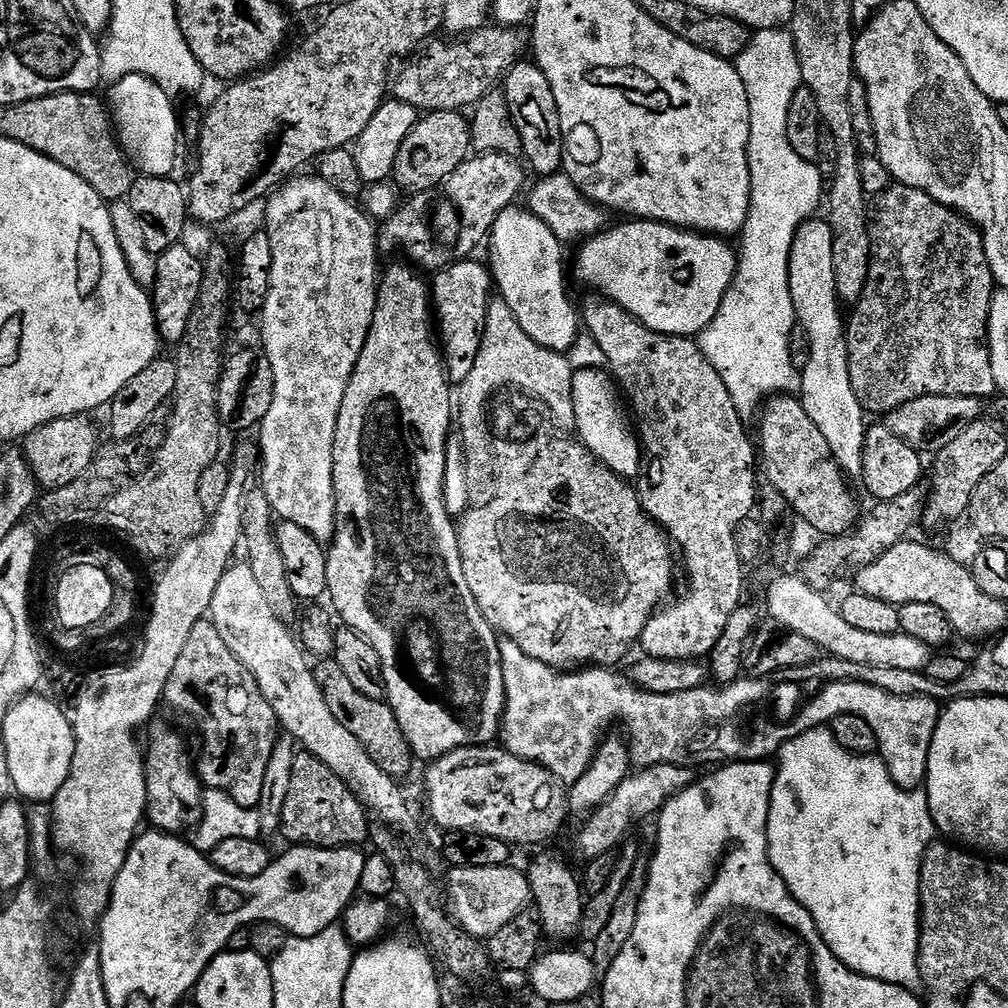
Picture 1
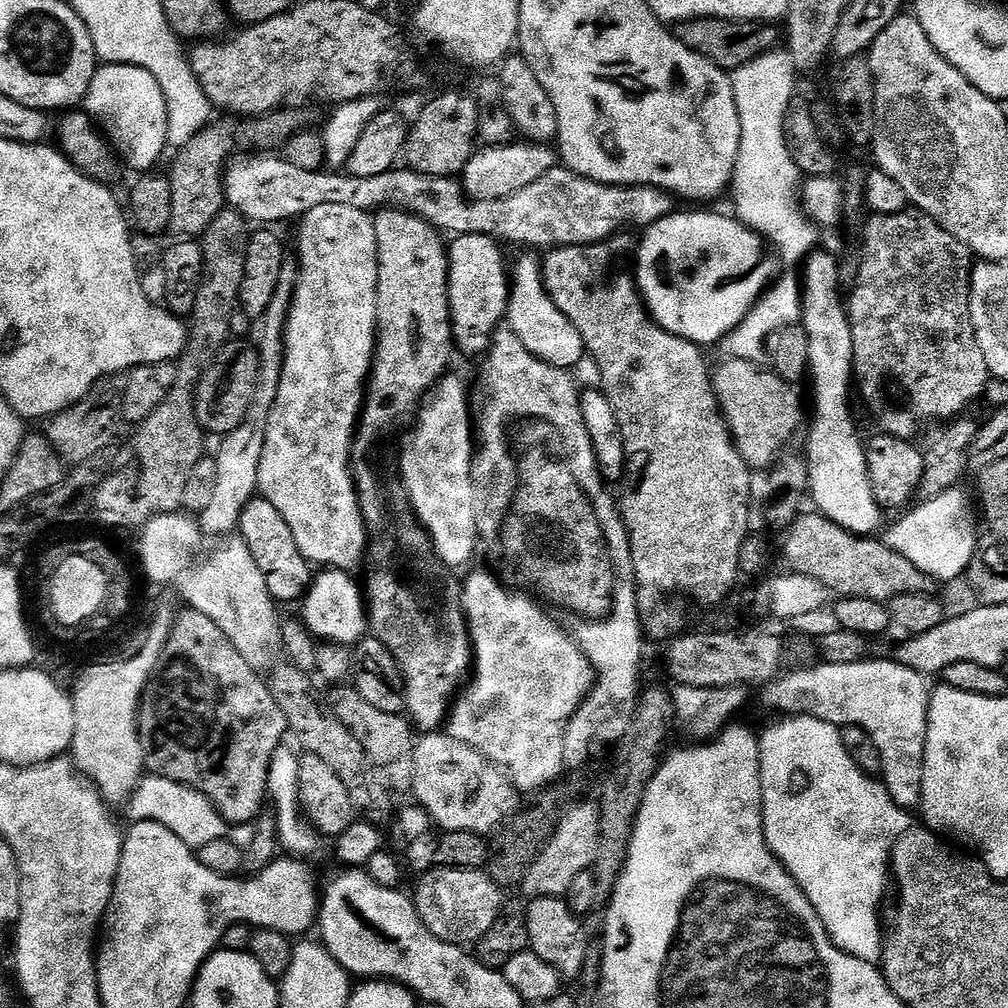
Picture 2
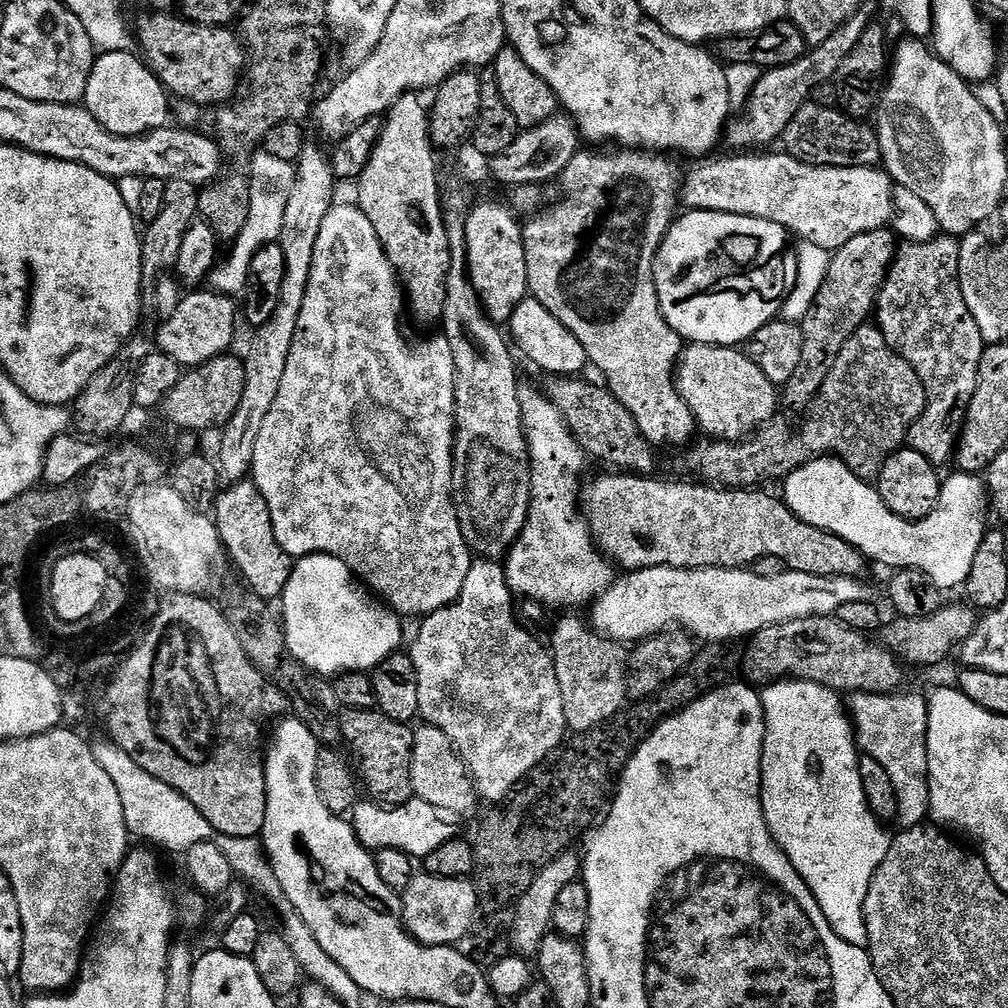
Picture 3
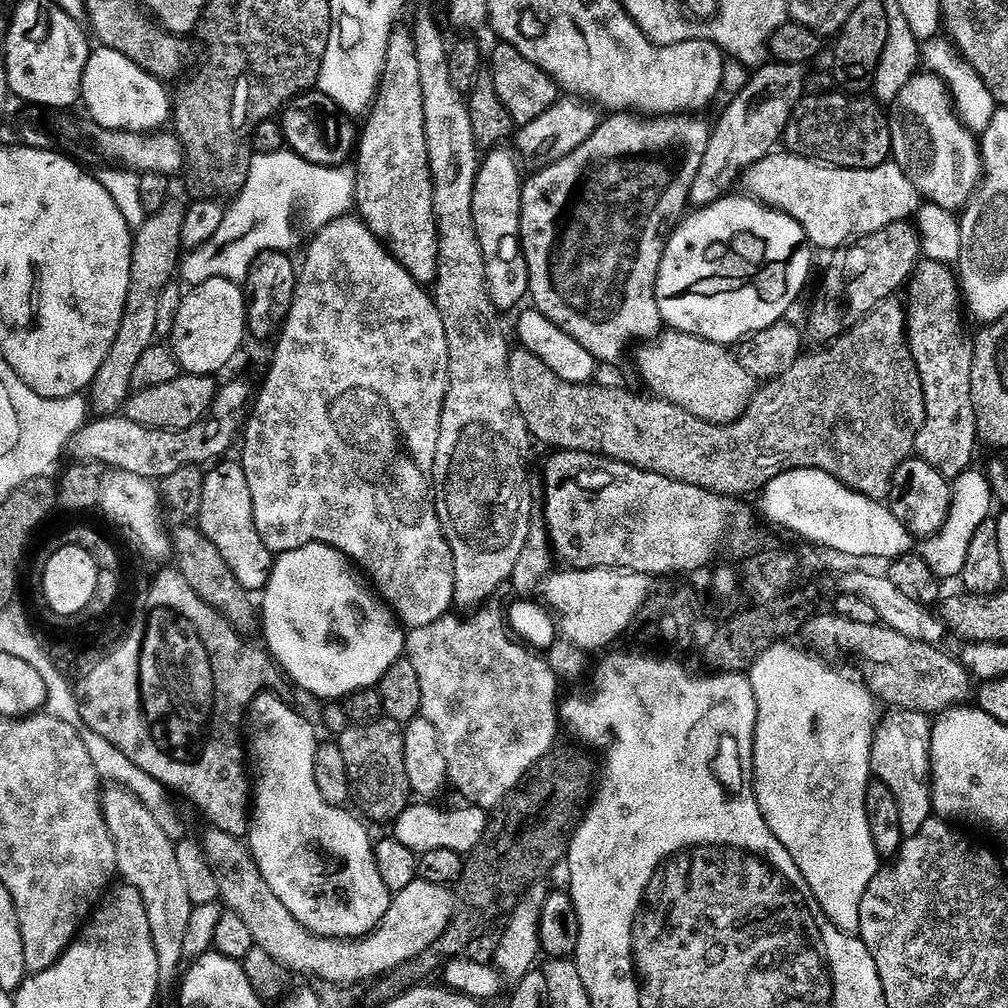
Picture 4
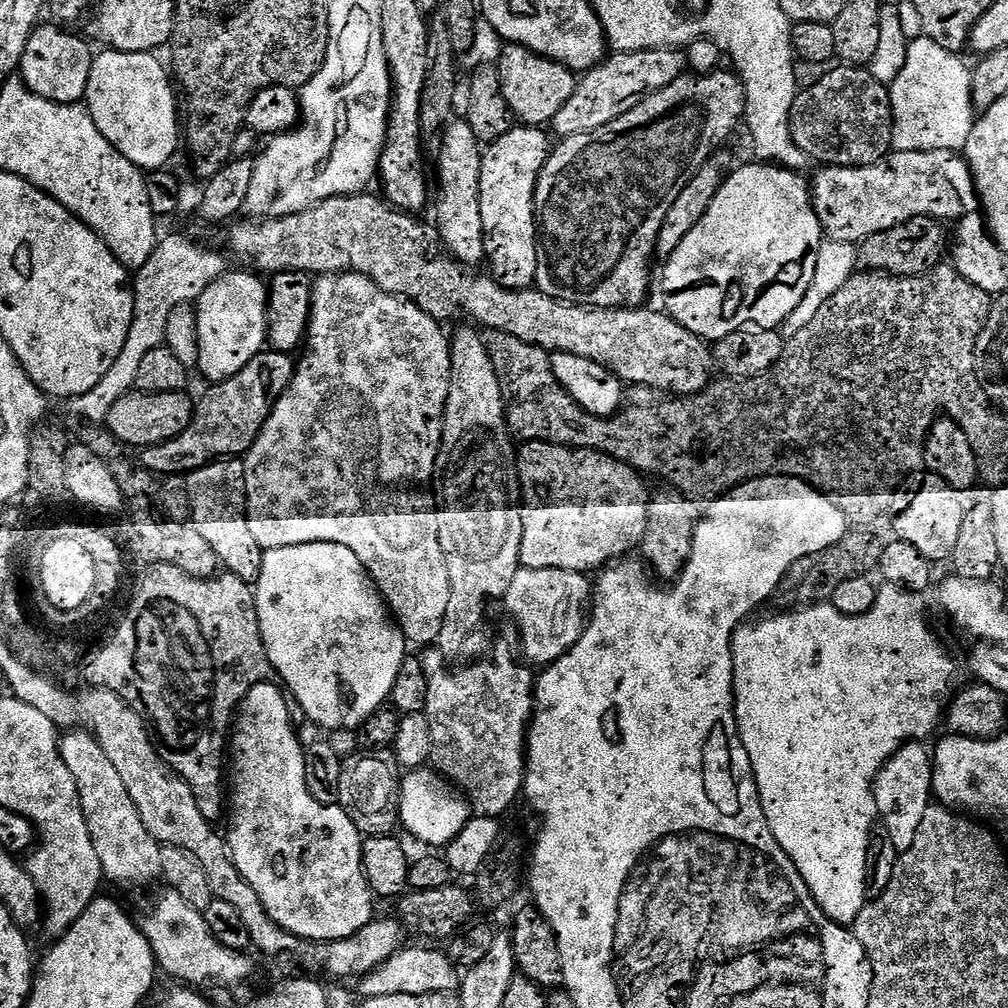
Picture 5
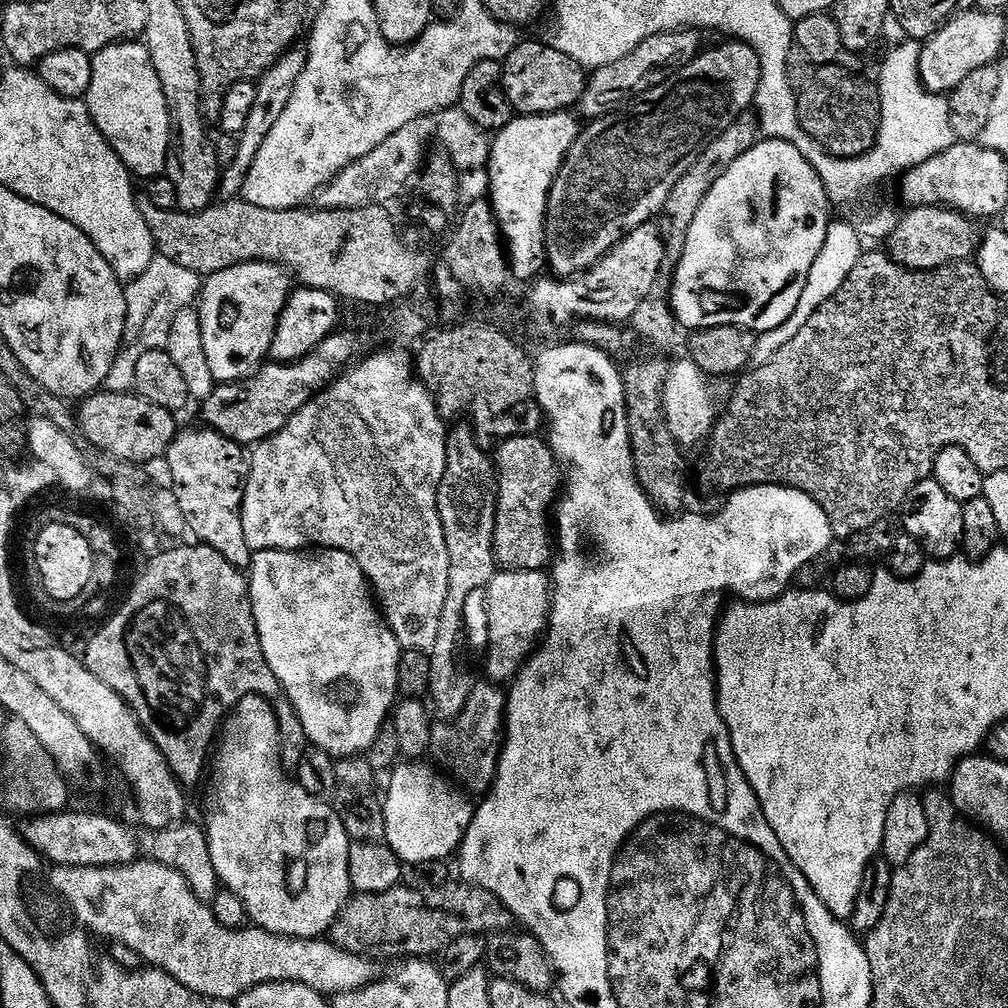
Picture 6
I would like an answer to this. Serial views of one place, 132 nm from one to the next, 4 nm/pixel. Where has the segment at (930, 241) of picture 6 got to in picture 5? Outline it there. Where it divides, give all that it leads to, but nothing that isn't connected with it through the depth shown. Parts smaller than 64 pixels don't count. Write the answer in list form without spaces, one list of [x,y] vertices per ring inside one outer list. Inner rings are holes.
[[[915,216],[905,224],[894,226],[890,230],[882,230],[870,238],[866,238],[858,248],[858,264],[869,272],[883,272],[889,276],[920,276],[930,272],[945,258],[949,247],[949,237],[944,237],[945,225],[928,216]]]

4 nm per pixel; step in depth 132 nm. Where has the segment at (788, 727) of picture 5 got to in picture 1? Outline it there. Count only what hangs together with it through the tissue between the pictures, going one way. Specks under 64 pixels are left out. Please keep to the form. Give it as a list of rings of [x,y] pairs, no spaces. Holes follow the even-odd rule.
[[[827,727],[815,728],[793,740],[787,740],[780,747],[778,761],[775,765],[776,777],[770,798],[770,814],[768,815],[768,857],[774,870],[786,882],[792,896],[814,918],[820,936],[828,944],[828,949],[839,958],[850,970],[887,984],[897,984],[900,988],[913,990],[921,987],[920,979],[920,875],[922,862],[928,849],[937,835],[936,823],[932,820],[928,793],[924,790],[901,788],[888,773],[883,759],[876,754],[857,754],[848,752],[834,738]]]

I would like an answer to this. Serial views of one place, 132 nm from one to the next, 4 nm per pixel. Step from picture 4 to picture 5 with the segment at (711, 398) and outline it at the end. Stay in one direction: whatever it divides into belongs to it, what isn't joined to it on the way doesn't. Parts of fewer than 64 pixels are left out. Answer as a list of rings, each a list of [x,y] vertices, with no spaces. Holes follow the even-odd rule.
[[[357,194],[355,196],[335,196],[334,198],[326,198],[322,202],[318,202],[313,208],[302,210],[298,214],[290,214],[283,216],[277,220],[261,220],[259,218],[240,218],[235,221],[227,229],[228,232],[228,248],[240,260],[245,260],[257,273],[271,274],[274,272],[306,272],[309,274],[327,274],[330,272],[357,272],[366,278],[370,278],[378,286],[382,286],[382,290],[386,290],[391,296],[401,296],[410,302],[414,302],[422,310],[426,310],[426,314],[430,314],[436,320],[447,322],[455,316],[469,316],[473,325],[479,326],[484,330],[493,332],[505,332],[514,338],[522,338],[522,342],[526,342],[530,346],[538,346],[542,350],[546,350],[549,354],[554,352],[565,352],[566,354],[574,354],[578,358],[586,358],[595,364],[601,364],[606,371],[614,373],[618,379],[628,386],[639,386],[641,388],[653,388],[658,394],[671,394],[676,398],[687,398],[697,395],[708,387],[714,376],[714,361],[712,358],[712,348],[700,337],[695,336],[690,330],[686,330],[686,326],[682,326],[668,315],[663,310],[648,308],[649,306],[641,306],[639,308],[584,308],[580,304],[562,304],[560,301],[550,298],[546,294],[542,294],[535,287],[523,288],[522,290],[510,290],[503,288],[496,280],[492,279],[491,275],[483,274],[484,276],[475,276],[475,271],[466,270],[465,265],[459,260],[452,259],[447,254],[441,256],[432,256],[432,251],[435,248],[441,247],[440,231],[435,226],[435,223],[428,222],[423,224],[420,218],[407,212],[400,211],[399,208],[393,208],[387,200],[379,195],[368,196],[369,194]]]

